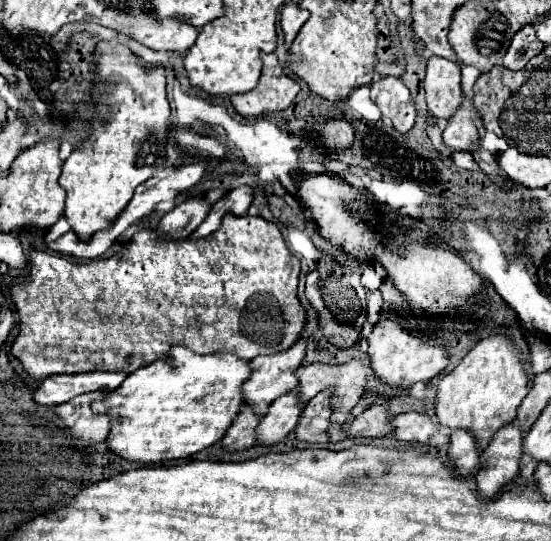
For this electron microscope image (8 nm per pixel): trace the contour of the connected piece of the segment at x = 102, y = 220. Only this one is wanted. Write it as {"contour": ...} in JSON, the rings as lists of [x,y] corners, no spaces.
{"contour":[[[99,42],[93,54],[97,62],[97,74],[93,80],[91,96],[97,100],[93,106],[97,110],[99,120],[91,124],[93,134],[83,140],[83,144],[67,158],[63,164],[63,172],[59,176],[59,184],[65,190],[65,218],[71,224],[71,230],[79,240],[87,242],[99,230],[107,230],[115,218],[123,212],[123,208],[133,198],[133,192],[139,184],[143,184],[151,172],[163,166],[165,162],[165,142],[167,142],[167,120],[169,120],[169,100],[165,94],[165,70],[159,68],[141,68],[135,62],[135,56],[127,46],[117,42]]]}

